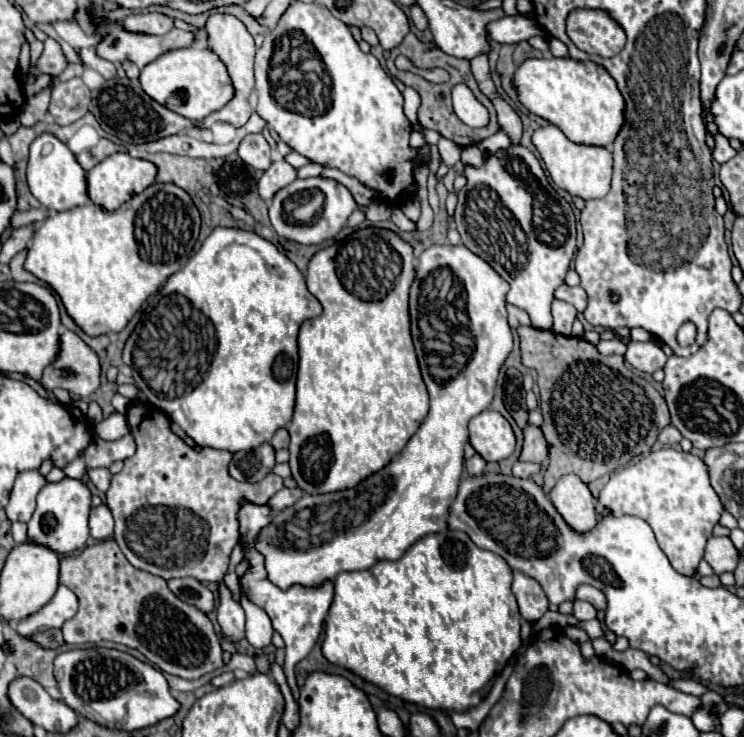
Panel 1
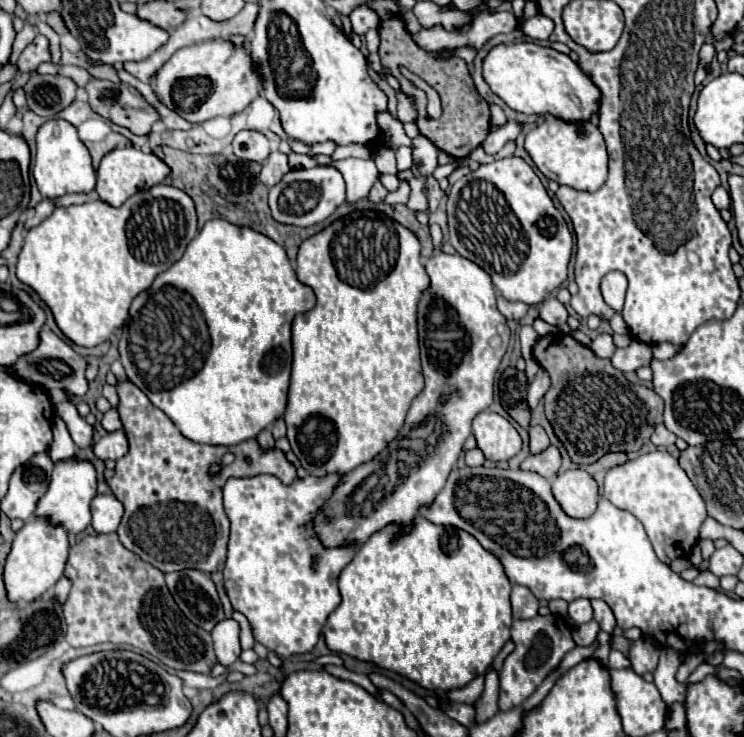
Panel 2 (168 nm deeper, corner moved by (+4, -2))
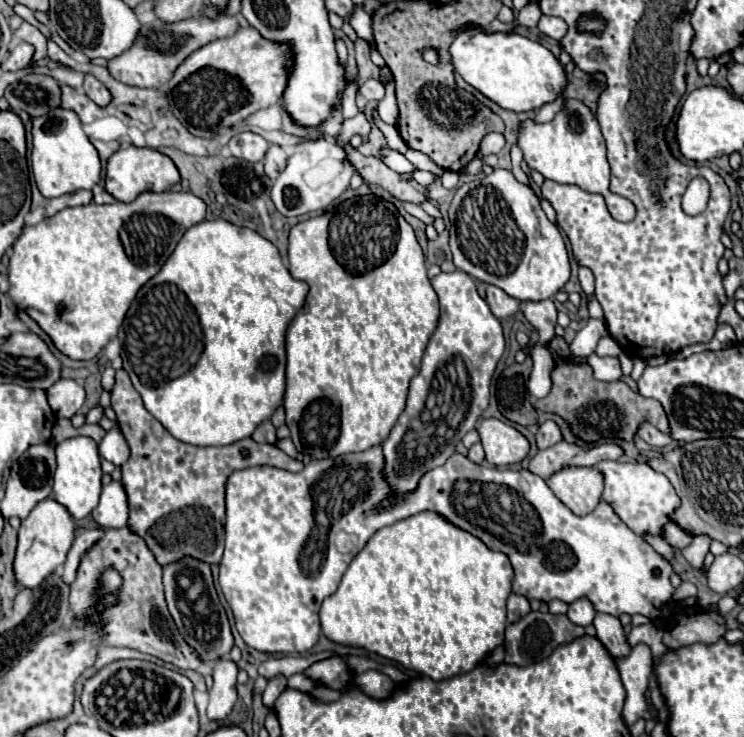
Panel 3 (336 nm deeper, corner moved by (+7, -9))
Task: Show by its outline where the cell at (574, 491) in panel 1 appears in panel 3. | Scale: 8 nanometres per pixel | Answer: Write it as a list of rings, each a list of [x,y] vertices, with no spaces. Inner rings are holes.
[[[564,468],[546,480],[554,496],[576,516],[590,514],[602,496],[604,480],[596,468]]]

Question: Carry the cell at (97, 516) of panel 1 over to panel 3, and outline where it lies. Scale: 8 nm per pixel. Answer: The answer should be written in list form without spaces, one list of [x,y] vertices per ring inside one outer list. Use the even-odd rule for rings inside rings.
[[[110,482],[102,488],[100,502],[92,510],[94,522],[104,530],[116,530],[126,526],[128,520],[128,502],[120,482]]]

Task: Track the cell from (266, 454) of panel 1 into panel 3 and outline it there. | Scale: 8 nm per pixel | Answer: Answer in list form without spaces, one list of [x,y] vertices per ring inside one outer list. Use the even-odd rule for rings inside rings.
[[[266,420],[264,424],[260,424],[260,426],[256,428],[256,432],[252,434],[252,440],[266,440],[266,442],[276,440],[276,428],[272,426],[272,422]]]

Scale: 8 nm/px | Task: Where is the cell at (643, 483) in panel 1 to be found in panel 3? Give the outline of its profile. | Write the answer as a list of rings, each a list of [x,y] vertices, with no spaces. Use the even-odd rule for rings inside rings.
[[[606,460],[600,462],[596,468],[604,476],[602,500],[606,500],[612,506],[616,516],[638,536],[662,536],[664,526],[672,520],[674,510],[680,506],[680,498],[672,488],[670,480],[662,472],[656,472],[648,462],[636,464]]]

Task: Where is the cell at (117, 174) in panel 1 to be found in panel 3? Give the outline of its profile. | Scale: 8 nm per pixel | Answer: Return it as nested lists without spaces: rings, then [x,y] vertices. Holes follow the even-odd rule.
[[[120,148],[108,158],[106,164],[106,192],[120,202],[132,202],[142,192],[164,192],[180,180],[172,160],[152,148]]]

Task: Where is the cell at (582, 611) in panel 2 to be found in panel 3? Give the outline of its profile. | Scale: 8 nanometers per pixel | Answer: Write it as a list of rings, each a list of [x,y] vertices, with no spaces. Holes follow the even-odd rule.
[[[576,600],[576,602],[572,602],[568,606],[566,616],[576,626],[590,626],[592,620],[594,620],[594,616],[596,616],[596,610],[592,608],[592,604],[588,600]]]

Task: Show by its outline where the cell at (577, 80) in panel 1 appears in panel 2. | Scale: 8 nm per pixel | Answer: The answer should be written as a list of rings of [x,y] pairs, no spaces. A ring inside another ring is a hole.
[[[499,43],[483,57],[483,79],[511,109],[525,115],[555,115],[563,121],[587,121],[599,107],[599,89],[587,73],[551,47],[537,43]]]

